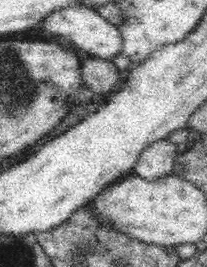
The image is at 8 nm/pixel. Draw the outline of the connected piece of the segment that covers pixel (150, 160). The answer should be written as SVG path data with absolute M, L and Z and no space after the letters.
M160 139L146 146L134 164L133 174L146 181L156 181L173 173L173 166L181 148L166 139Z

